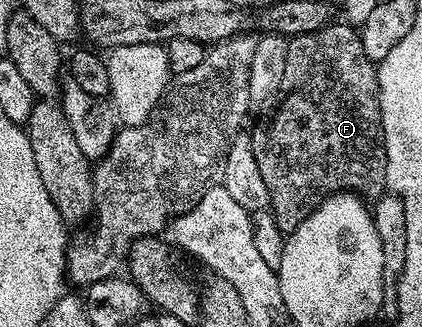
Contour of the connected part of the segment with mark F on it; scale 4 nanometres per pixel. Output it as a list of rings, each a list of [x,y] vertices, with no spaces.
[[[333,24],[318,32],[300,34],[289,41],[286,76],[282,76],[280,85],[284,95],[275,107],[276,115],[264,138],[252,138],[258,169],[269,189],[268,205],[285,236],[292,234],[294,228],[298,228],[298,224],[302,224],[302,220],[306,220],[306,216],[310,216],[310,212],[314,212],[332,194],[351,192],[365,200],[375,200],[386,193],[388,177],[380,128],[377,69],[377,63],[366,56],[366,48],[362,48],[355,26]]]

